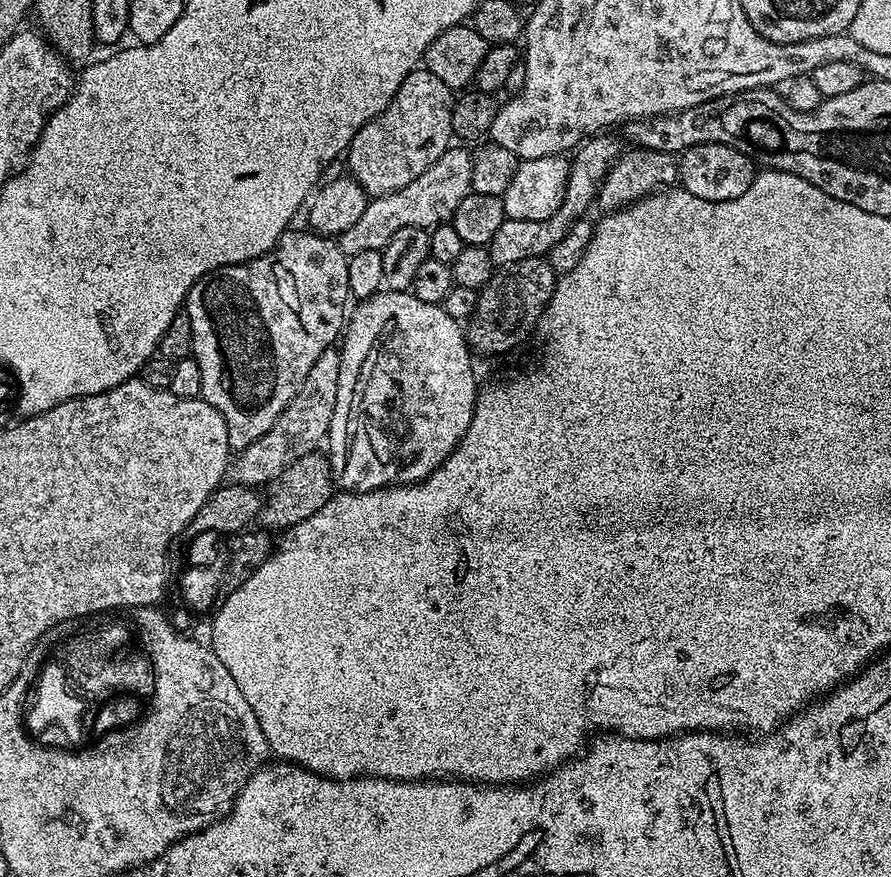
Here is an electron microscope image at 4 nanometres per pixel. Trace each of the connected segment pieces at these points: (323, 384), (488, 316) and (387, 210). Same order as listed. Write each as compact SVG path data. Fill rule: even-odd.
M335 347L328 348L320 355L318 362L314 362L304 385L286 406L286 410L282 410L278 422L274 422L274 426L262 438L258 438L257 442L241 449L233 457L228 471L229 479L233 483L255 488L267 485L286 466L315 451L325 441L330 430L330 422L334 418L339 369L339 351Z
M543 256L522 258L522 262L493 271L490 282L479 289L476 309L466 322L469 349L484 356L500 356L518 347L527 338L528 332L537 331L540 315L554 294L557 279L557 272Z
M452 146L447 152L434 162L410 186L402 186L394 194L386 194L369 199L366 206L366 214L350 226L338 238L340 248L345 256L362 254L362 250L382 250L390 238L394 238L397 230L402 230L402 226L418 226L419 228L431 229L437 224L451 221L452 215L456 212L458 202L466 198L472 191L472 156L467 152L467 147Z

